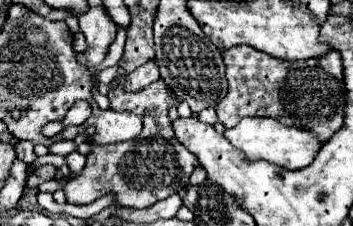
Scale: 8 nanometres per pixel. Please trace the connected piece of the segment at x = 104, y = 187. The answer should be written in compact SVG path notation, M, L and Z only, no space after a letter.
M119 73L119 83L109 91L109 109L113 111L133 111L143 119L143 131L137 139L115 143L115 145L93 145L93 151L87 155L85 169L69 179L63 185L63 193L67 203L71 205L87 205L95 199L113 193L115 205L145 209L155 205L161 199L167 199L173 193L179 193L187 187L189 175L195 167L199 167L199 159L181 145L173 133L173 125L168 115L168 105L171 101L171 89L159 79L153 85L129 93L125 91L127 73Z

